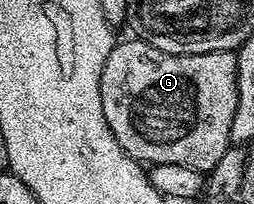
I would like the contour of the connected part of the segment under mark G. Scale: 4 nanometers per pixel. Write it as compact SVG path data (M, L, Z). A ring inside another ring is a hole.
M129 39L119 40L114 50L108 55L108 63L104 63L104 71L100 71L100 103L104 107L104 119L108 119L108 127L112 135L116 135L116 143L124 147L124 151L139 163L159 165L160 163L180 163L180 167L192 167L206 175L210 169L216 167L220 157L224 155L230 144L230 132L232 131L232 115L236 115L236 56L233 52L212 51L200 55L176 55L165 53L156 47L152 47L146 41Z

